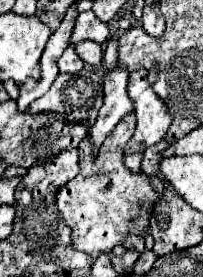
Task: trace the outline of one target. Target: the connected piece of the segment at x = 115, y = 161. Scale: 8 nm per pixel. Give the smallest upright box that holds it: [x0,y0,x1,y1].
[55,112,159,260]

